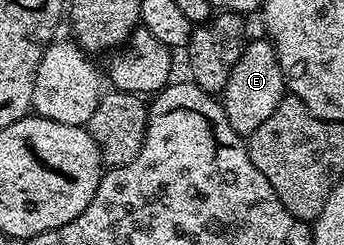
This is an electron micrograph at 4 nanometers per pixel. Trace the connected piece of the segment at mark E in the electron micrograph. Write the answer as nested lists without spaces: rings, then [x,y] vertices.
[[[265,37],[247,41],[242,59],[232,68],[232,76],[228,76],[228,84],[222,89],[220,101],[228,116],[228,124],[236,128],[236,132],[248,136],[276,112],[276,108],[286,97],[286,77],[278,63],[276,48]]]

